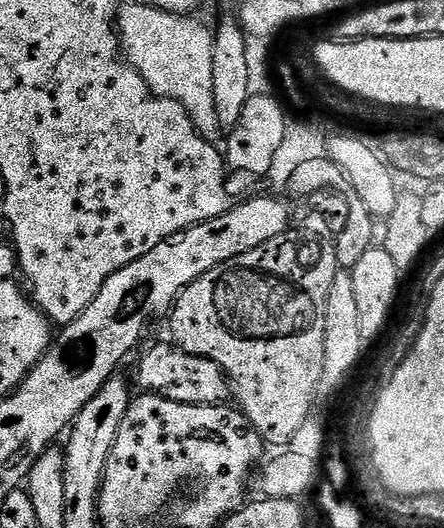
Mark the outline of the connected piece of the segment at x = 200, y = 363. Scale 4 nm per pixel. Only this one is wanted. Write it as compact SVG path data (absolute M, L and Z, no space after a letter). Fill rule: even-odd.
M174 343L166 344L142 350L143 358L135 369L136 382L134 381L136 386L140 385L140 390L190 405L222 405L232 400L233 386L227 379L227 372L217 363L213 363L213 359L187 353Z

